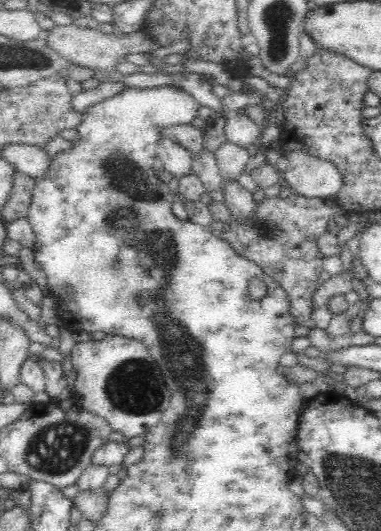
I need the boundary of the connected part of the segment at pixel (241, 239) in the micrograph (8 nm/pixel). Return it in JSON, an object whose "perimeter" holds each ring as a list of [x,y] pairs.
{"perimeter":[[[287,192],[279,197],[266,196],[254,200],[248,215],[236,217],[231,214],[229,220],[211,219],[208,229],[211,233],[227,240],[234,250],[253,260],[261,266],[264,272],[273,276],[282,288],[289,291],[289,301],[292,302],[293,315],[299,320],[299,326],[315,330],[315,310],[320,308],[316,302],[316,292],[324,282],[321,272],[324,271],[323,255],[319,240],[329,233],[329,222],[334,213],[342,218],[340,207],[331,208],[323,199],[307,198],[302,194]]]}

